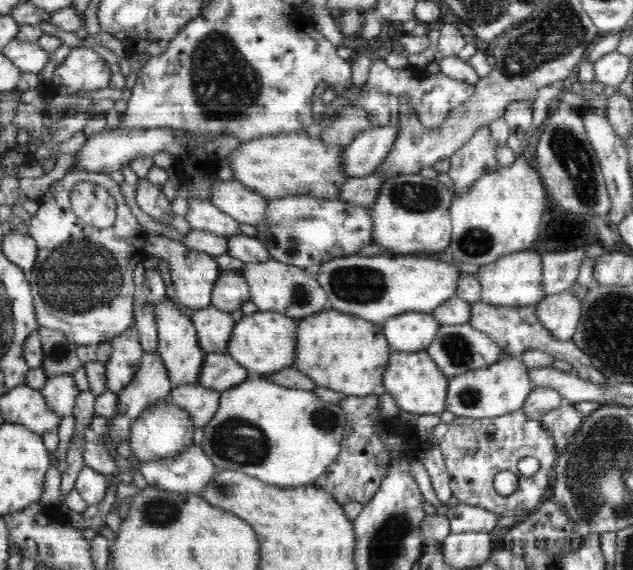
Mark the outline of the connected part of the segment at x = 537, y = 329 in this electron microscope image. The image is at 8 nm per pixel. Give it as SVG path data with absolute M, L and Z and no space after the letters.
M478 301L471 304L472 315L470 315L469 324L476 330L488 334L496 344L501 347L503 352L511 356L519 356L524 354L526 350L540 350L550 354L555 360L564 360L573 366L574 374L583 380L590 381L596 385L606 385L610 380L604 377L592 365L590 358L584 352L578 349L578 346L571 340L559 340L550 333L536 316L536 307L534 305L522 306L496 306L488 305L485 302Z

